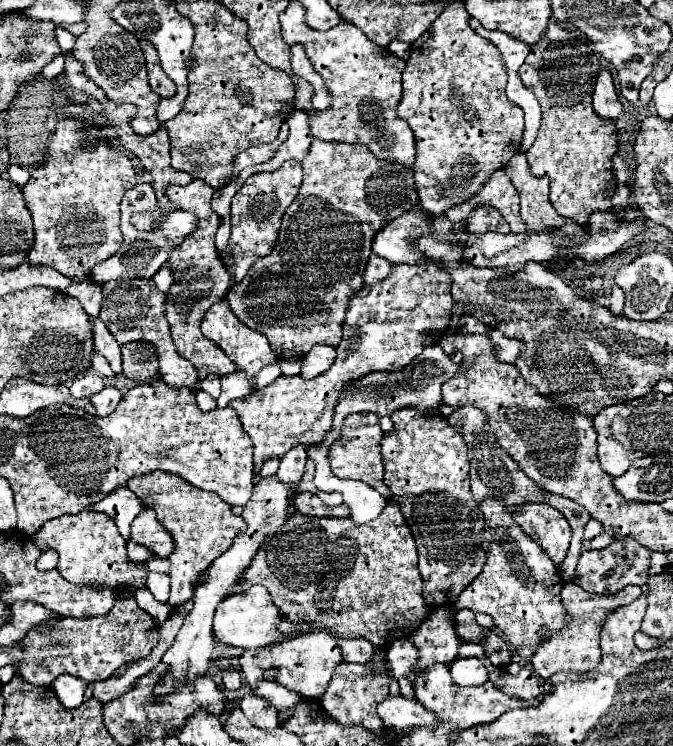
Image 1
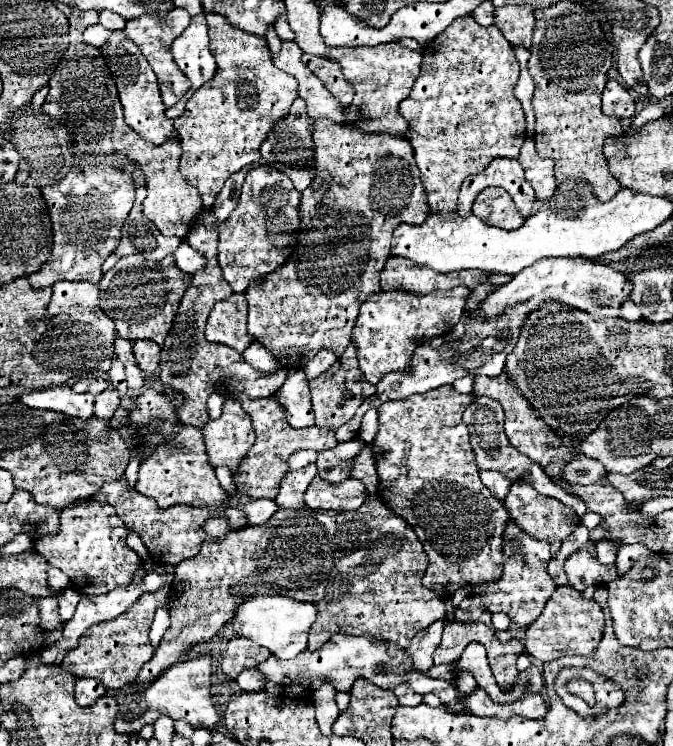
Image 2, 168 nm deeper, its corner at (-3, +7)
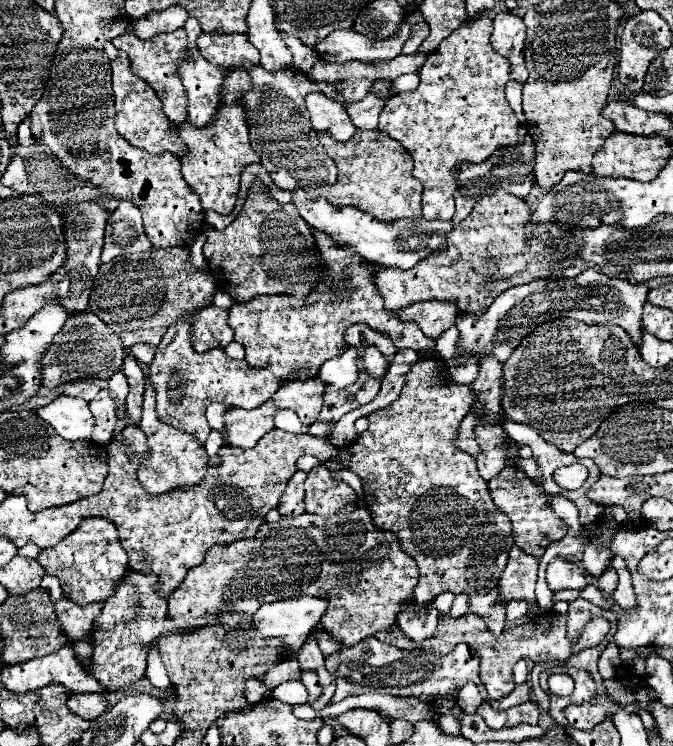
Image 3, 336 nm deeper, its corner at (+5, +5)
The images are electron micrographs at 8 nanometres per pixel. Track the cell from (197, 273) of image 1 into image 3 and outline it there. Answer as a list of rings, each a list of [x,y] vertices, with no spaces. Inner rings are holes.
[[[189,316],[173,324],[157,346],[155,358],[149,366],[149,380],[157,390],[157,416],[161,422],[191,434],[199,444],[205,444],[211,428],[205,420],[205,410],[211,402],[225,402],[239,408],[259,408],[281,386],[267,370],[253,370],[245,360],[233,360],[224,349],[214,348],[197,354],[191,348]]]

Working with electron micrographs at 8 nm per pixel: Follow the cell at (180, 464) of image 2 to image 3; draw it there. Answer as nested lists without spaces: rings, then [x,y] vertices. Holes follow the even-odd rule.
[[[151,382],[145,384],[145,402],[143,402],[143,420],[139,426],[149,442],[151,452],[143,458],[143,464],[139,468],[139,482],[143,484],[143,488],[147,488],[147,492],[151,494],[163,494],[169,492],[173,488],[187,488],[191,484],[199,484],[201,478],[207,472],[207,452],[201,444],[197,444],[197,440],[193,440],[193,436],[187,436],[185,432],[177,430],[177,428],[169,428],[167,424],[163,424],[157,414],[155,414],[155,388]]]

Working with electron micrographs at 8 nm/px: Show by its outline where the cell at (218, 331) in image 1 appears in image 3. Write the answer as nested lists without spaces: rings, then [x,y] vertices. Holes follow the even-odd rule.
[[[209,306],[203,308],[191,320],[191,344],[195,352],[207,352],[213,348],[225,348],[233,342],[233,332],[227,324],[227,310]]]

